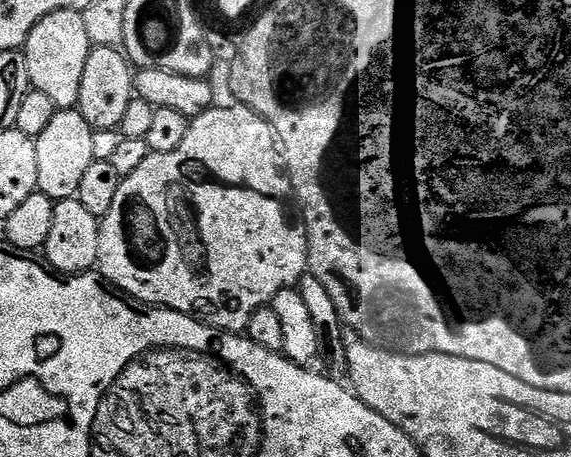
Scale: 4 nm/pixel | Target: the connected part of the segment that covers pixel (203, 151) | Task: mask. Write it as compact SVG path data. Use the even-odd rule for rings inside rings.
M215 105L203 115L197 115L190 120L188 134L177 149L172 149L172 153L150 154L132 174L123 178L120 190L112 201L112 209L108 209L108 213L100 221L98 267L107 283L114 284L141 303L191 315L193 319L198 319L217 331L242 333L245 332L248 321L252 321L252 313L256 313L256 309L273 304L276 293L297 288L302 276L308 271L308 245L305 230L301 226L294 227L293 221L286 216L286 198L291 198L292 188L280 166L280 147L274 131L252 109L241 105L233 106Z

